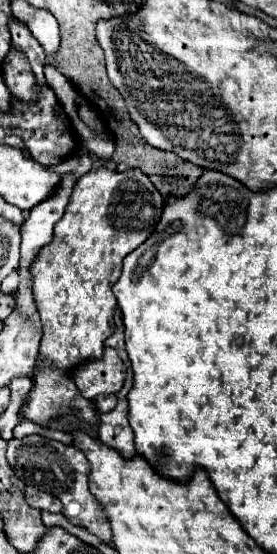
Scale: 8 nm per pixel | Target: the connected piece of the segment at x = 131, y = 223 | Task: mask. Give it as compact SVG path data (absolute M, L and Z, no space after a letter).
M101 166L97 170L89 170L87 174L83 174L79 182L73 186L73 194L69 198L65 214L55 224L53 240L37 252L33 264L29 266L31 290L43 324L39 358L45 360L45 364L37 364L33 390L29 392L27 404L23 408L25 418L33 420L39 426L45 426L53 416L63 416L67 412L77 410L83 422L95 424L95 406L93 402L81 398L77 386L69 378L69 370L77 366L77 362L85 362L89 358L101 358L103 342L115 330L113 314L117 310L117 298L111 292L111 288L117 282L117 276L121 276L121 260L129 252L133 252L133 248L137 248L141 242L149 238L149 232L153 232L155 222L161 218L163 204L165 200L153 186L149 176L137 168L117 172L107 166Z

